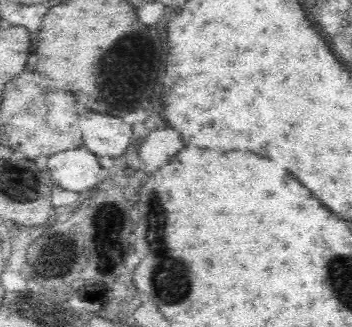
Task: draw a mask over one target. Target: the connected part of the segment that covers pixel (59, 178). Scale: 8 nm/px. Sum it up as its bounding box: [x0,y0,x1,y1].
[48,148,101,192]

